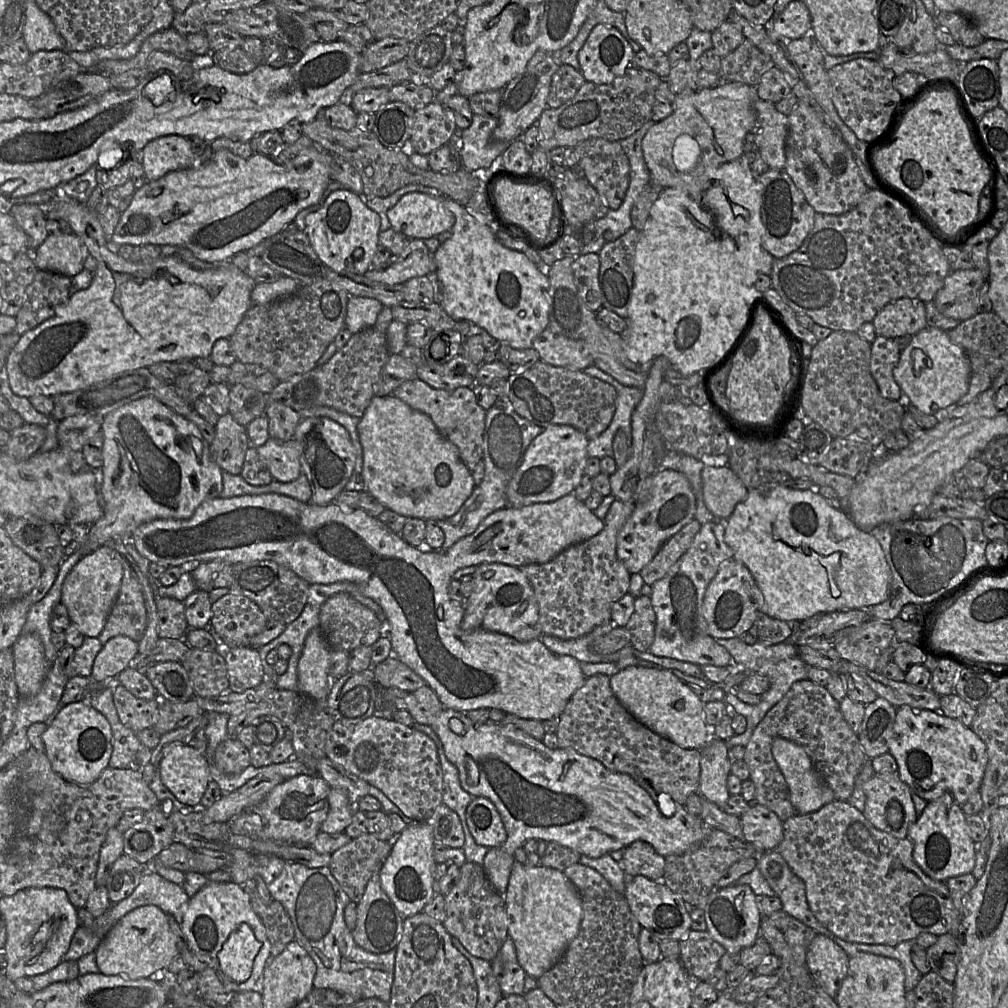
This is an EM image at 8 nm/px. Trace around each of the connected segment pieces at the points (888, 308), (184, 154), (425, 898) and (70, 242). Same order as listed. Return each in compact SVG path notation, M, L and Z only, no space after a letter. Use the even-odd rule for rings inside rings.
M899 298L886 304L871 322L877 336L913 336L927 327L926 306L919 299Z
M180 135L158 137L142 149L139 161L144 168L146 181L160 179L169 172L195 165L195 156L189 138Z
M427 822L408 823L393 838L392 850L379 871L381 887L404 918L423 912L424 907L439 892L434 878L434 836Z
M51 232L31 253L41 271L57 272L72 278L84 269L86 247L75 233Z

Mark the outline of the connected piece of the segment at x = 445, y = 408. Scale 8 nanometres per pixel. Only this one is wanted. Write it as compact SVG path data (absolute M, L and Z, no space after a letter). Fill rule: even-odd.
M417 377L401 384L391 395L405 402L412 409L427 414L439 432L458 449L462 462L470 471L482 461L486 410L478 404L473 387L436 389Z

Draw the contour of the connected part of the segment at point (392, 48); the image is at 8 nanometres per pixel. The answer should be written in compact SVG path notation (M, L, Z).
M395 37L374 40L361 53L360 73L372 72L406 60L409 44L405 39Z

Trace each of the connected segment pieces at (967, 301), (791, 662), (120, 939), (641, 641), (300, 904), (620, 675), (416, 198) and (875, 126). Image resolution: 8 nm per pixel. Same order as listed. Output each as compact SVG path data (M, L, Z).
M979 269L952 271L933 302L945 317L967 320L979 312L979 292L986 277Z
M739 637L713 639L730 653L733 658L733 663L735 664L734 666L747 668L750 672L764 675L770 682L769 689L761 695L761 701L756 705L742 702L737 695L732 692L727 693L725 696L724 702L729 711L728 715L732 718L736 714L740 714L747 720L747 728L745 732L734 735L725 741L727 749L729 750L731 747L737 745L745 748L754 729L764 718L766 713L784 697L795 682L808 679L808 668L810 666L801 659L797 647L788 642L769 644L758 640L756 643L749 645L744 643Z
M144 905L123 916L94 952L100 973L120 975L125 979L139 979L167 969L179 949L167 915L156 905Z
M639 595L634 601L634 611L625 628L630 633L630 645L639 652L649 651L656 629L656 613L650 595Z
M286 862L280 875L267 886L273 898L280 901L286 909L294 928L295 939L316 963L314 988L334 989L340 993L349 994L357 1000L378 998L389 1002L394 981L395 962L393 961L393 954L396 949L387 953L376 954L356 944L344 916L346 906L352 901L328 867L309 868L300 863Z
M629 666L610 676L611 689L629 713L647 728L685 749L702 750L713 737L704 718L704 703L668 669Z
M427 193L403 195L388 210L391 228L410 240L437 237L452 229L455 217L446 209L441 198Z
M859 58L828 70L833 104L844 123L863 141L873 143L889 129L903 97L893 86L895 75L877 60Z

